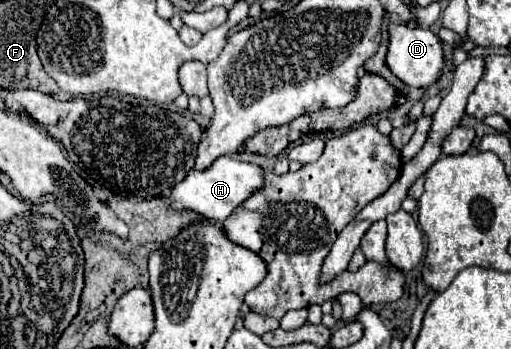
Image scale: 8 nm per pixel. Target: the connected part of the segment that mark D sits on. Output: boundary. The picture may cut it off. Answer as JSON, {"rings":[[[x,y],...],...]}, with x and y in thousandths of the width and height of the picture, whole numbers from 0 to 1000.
{"rings":[[[793,66],[765,72],[761,77],[761,152],[757,152],[757,186],[761,198],[796,244],[808,249],[828,249],[836,255],[847,244],[871,192],[871,163],[867,163],[867,135],[863,112],[843,89],[828,77],[796,77]]]}

